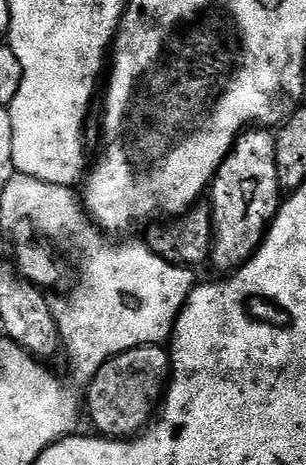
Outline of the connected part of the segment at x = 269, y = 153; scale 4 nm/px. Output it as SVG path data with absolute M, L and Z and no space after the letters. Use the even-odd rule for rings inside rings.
M254 126L243 131L218 167L208 200L209 196L210 221L214 224L209 263L222 271L219 273L230 274L262 245L284 199L276 174L276 136L269 127Z

